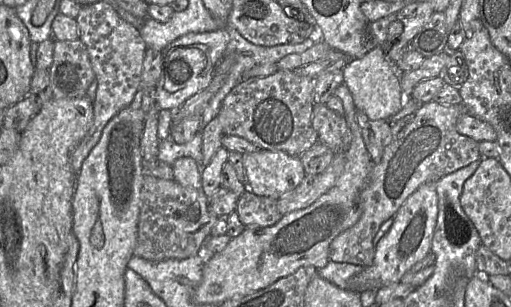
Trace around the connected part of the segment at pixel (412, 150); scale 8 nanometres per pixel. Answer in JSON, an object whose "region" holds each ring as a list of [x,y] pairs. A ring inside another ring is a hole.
{"region":[[[424,103],[412,114],[391,124],[391,136],[379,163],[373,165],[359,195],[361,216],[356,224],[336,236],[329,246],[328,258],[333,262],[367,267],[375,256],[373,239],[381,224],[395,216],[406,199],[426,182],[455,172],[482,159],[479,142],[456,130],[458,119],[467,113],[462,103],[443,106]]]}

